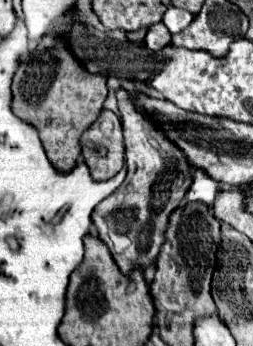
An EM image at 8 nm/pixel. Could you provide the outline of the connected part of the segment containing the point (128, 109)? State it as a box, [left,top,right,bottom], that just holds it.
[92,90,190,278]

